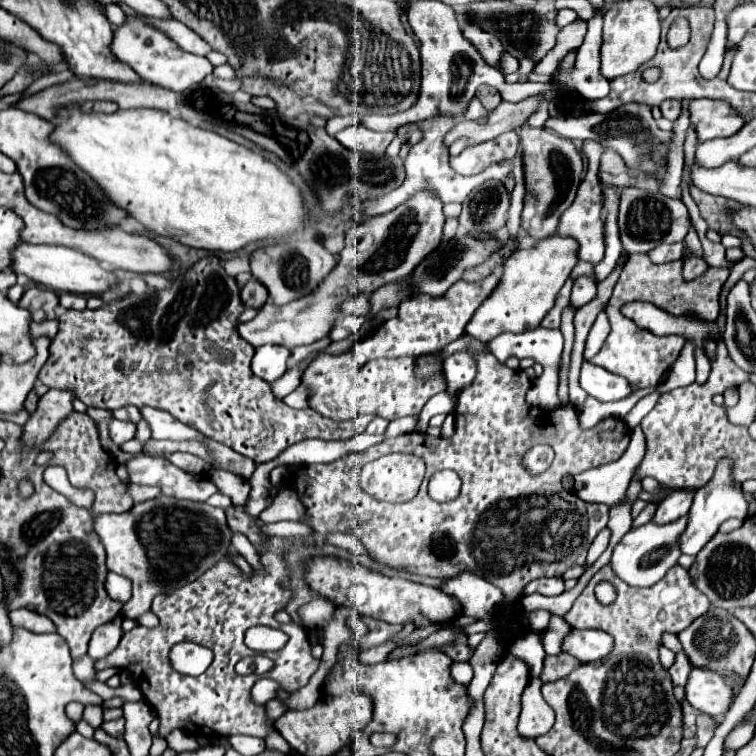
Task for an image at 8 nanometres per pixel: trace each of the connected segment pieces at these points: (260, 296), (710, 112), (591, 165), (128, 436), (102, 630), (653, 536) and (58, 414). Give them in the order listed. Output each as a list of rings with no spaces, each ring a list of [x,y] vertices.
[[[252,278],[252,280],[246,282],[246,286],[240,290],[240,298],[242,298],[244,306],[258,310],[262,304],[266,304],[266,300],[268,300],[268,290],[266,290],[264,284],[260,284],[256,278]]]
[[[692,100],[690,116],[700,142],[734,136],[744,126],[742,114],[724,100]]]
[[[588,140],[588,142],[584,142],[584,154],[588,156],[588,172],[586,172],[584,182],[582,182],[580,188],[578,188],[576,200],[574,200],[572,206],[562,214],[558,232],[560,232],[560,234],[568,232],[574,240],[578,240],[578,244],[580,244],[578,258],[580,258],[580,260],[586,260],[586,262],[590,262],[590,264],[596,266],[598,262],[602,262],[602,258],[604,258],[604,248],[606,248],[606,242],[604,242],[604,220],[602,220],[604,192],[602,192],[602,184],[600,184],[600,176],[598,176],[598,160],[600,160],[600,154],[602,154],[602,146],[600,146],[600,144],[594,144],[592,140]]]
[[[112,420],[110,422],[110,438],[120,446],[128,440],[132,440],[136,434],[136,424],[132,422],[122,422],[122,420]]]
[[[116,616],[112,622],[100,626],[92,634],[92,640],[90,640],[90,646],[88,646],[88,654],[94,660],[110,654],[110,650],[114,650],[118,646],[122,634],[124,634],[124,630],[122,630],[122,616]]]
[[[682,516],[682,518],[668,522],[668,524],[648,522],[644,526],[632,528],[620,540],[620,544],[614,548],[614,554],[610,560],[614,572],[630,586],[652,586],[652,584],[656,584],[668,572],[668,568],[672,568],[676,564],[676,560],[682,554],[678,540],[680,540],[682,532],[686,530],[686,518],[688,516]]]
[[[50,388],[38,402],[38,410],[30,414],[28,422],[24,424],[24,442],[34,446],[42,444],[50,432],[72,412],[74,394],[66,390]]]

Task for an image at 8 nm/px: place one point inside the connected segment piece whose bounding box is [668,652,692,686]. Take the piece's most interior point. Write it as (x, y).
(681, 669)

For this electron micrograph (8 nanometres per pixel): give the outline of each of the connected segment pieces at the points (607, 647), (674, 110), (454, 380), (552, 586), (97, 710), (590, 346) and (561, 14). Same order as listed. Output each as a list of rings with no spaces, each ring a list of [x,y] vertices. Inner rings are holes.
[[[572,628],[562,642],[562,652],[574,656],[580,662],[594,662],[606,658],[612,652],[612,644],[612,636],[602,630]]]
[[[664,100],[660,104],[660,110],[662,110],[662,116],[668,118],[668,120],[676,120],[678,114],[680,114],[680,102],[678,100]]]
[[[452,354],[444,362],[444,374],[448,378],[448,392],[456,396],[460,388],[470,384],[474,380],[472,376],[472,356],[470,354]]]
[[[552,576],[552,578],[538,578],[526,586],[526,594],[538,592],[544,596],[558,596],[562,594],[564,588],[564,578],[562,576]]]
[[[86,706],[84,708],[84,716],[82,716],[92,728],[98,728],[104,720],[102,720],[102,708],[100,706]]]
[[[605,311],[600,312],[590,330],[590,336],[586,340],[586,348],[584,348],[584,358],[590,360],[592,356],[596,356],[604,344],[604,340],[608,338],[610,334],[610,322],[608,322],[608,317]]]
[[[564,8],[558,11],[555,17],[555,22],[558,25],[558,27],[562,29],[568,24],[574,22],[576,17],[577,17],[576,12],[574,12],[573,10],[569,8]]]

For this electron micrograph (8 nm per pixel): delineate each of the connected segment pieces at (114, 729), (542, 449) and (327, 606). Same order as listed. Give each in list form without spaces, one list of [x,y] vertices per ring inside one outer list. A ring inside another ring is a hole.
[[[124,718],[114,720],[114,722],[104,722],[104,724],[102,724],[102,730],[104,730],[106,734],[114,736],[114,738],[122,738],[122,734],[124,734]]]
[[[538,444],[522,456],[522,466],[530,474],[542,474],[552,464],[552,460],[554,460],[554,450],[546,444]]]
[[[314,598],[298,610],[298,616],[306,628],[314,628],[314,626],[318,628],[324,620],[330,618],[332,612],[334,612],[334,606],[330,604],[330,600]]]

